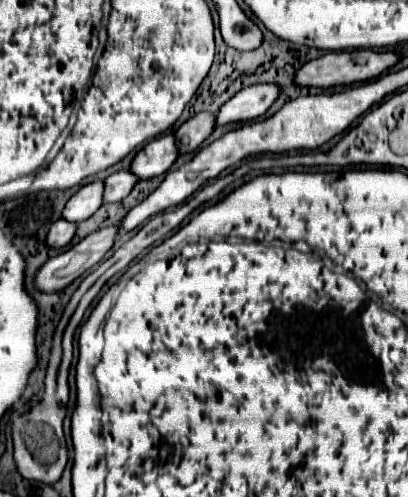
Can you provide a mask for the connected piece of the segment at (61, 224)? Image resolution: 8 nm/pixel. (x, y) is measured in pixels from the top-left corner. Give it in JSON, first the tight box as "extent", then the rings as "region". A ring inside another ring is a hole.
{"extent":[46,219,78,247],"region":[[[66,219],[56,221],[52,225],[52,229],[50,229],[50,233],[48,233],[48,239],[46,239],[48,247],[64,247],[64,245],[68,245],[72,241],[72,237],[76,235],[76,229],[78,229],[76,223],[70,223]]]}

